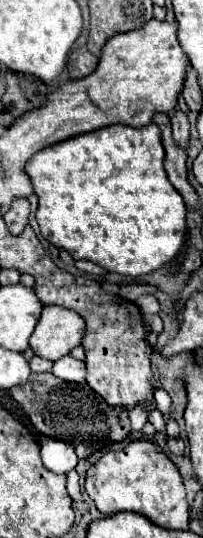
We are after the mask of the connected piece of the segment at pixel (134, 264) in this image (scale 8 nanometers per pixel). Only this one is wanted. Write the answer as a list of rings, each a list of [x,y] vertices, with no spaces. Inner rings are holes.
[[[114,124],[74,136],[62,144],[52,144],[30,158],[26,174],[38,196],[36,222],[40,234],[56,248],[66,250],[74,260],[90,260],[108,272],[124,276],[144,276],[172,262],[182,250],[180,246],[186,238],[186,204],[166,176],[164,148],[156,124],[142,128]]]

